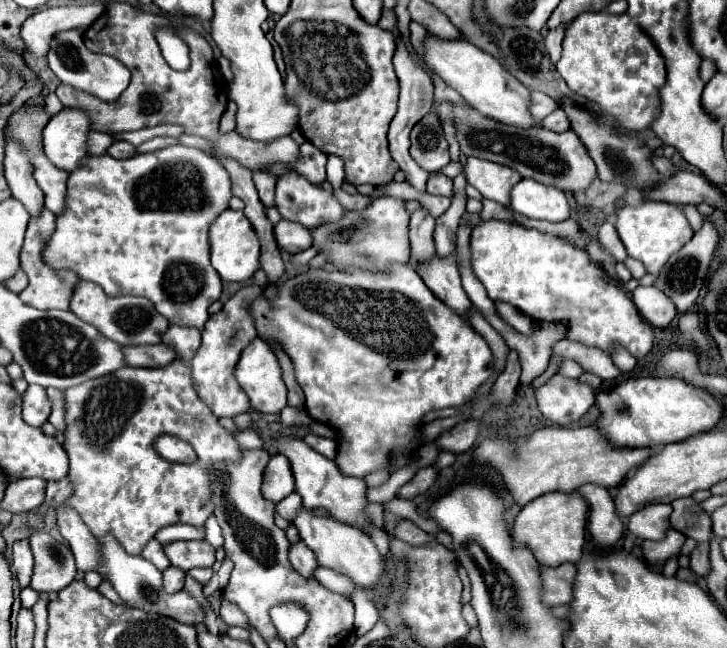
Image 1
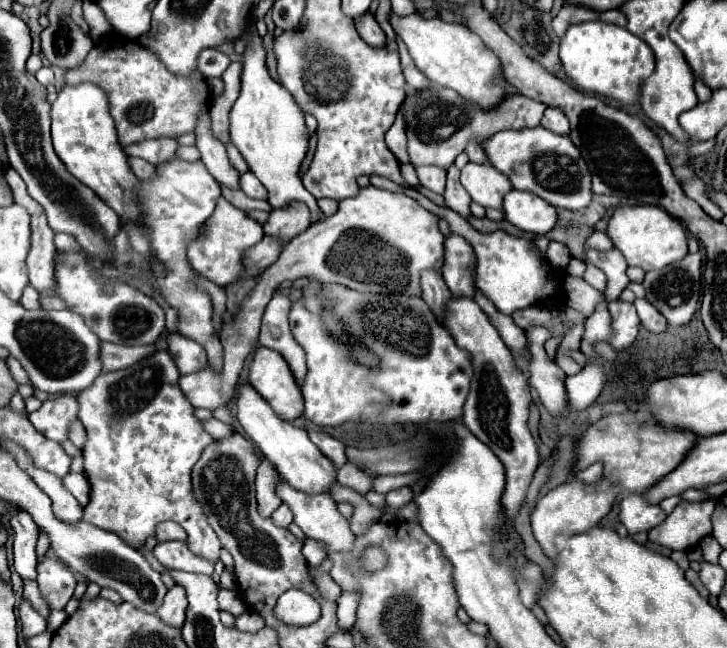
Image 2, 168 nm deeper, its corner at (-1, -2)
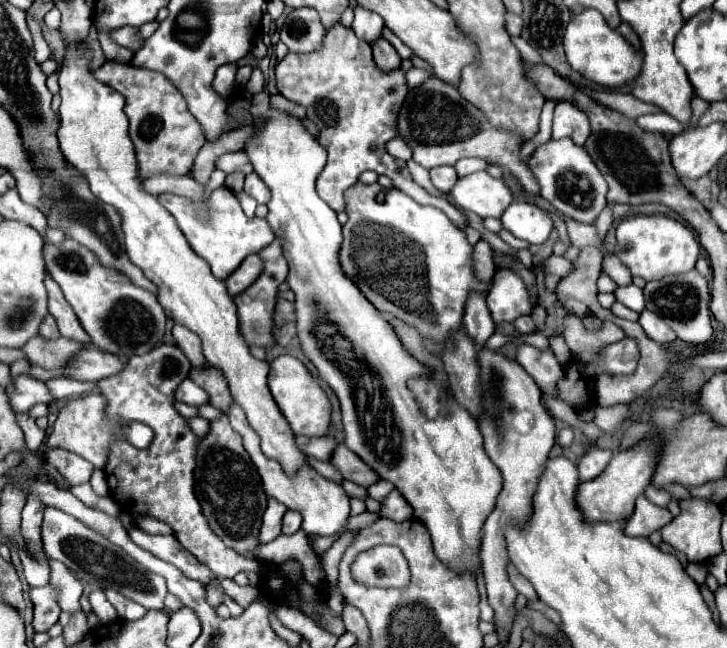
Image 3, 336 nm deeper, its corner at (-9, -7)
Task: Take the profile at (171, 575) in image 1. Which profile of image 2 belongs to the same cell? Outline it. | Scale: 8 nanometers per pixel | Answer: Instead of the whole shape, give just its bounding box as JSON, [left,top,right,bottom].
[158,584,188,628]

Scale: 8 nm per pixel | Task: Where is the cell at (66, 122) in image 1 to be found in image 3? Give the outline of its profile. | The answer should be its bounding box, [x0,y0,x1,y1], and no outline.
[58,43,308,473]

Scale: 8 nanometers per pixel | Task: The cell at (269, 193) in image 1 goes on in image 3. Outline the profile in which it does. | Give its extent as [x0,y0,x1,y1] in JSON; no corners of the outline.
[244,173,270,203]

